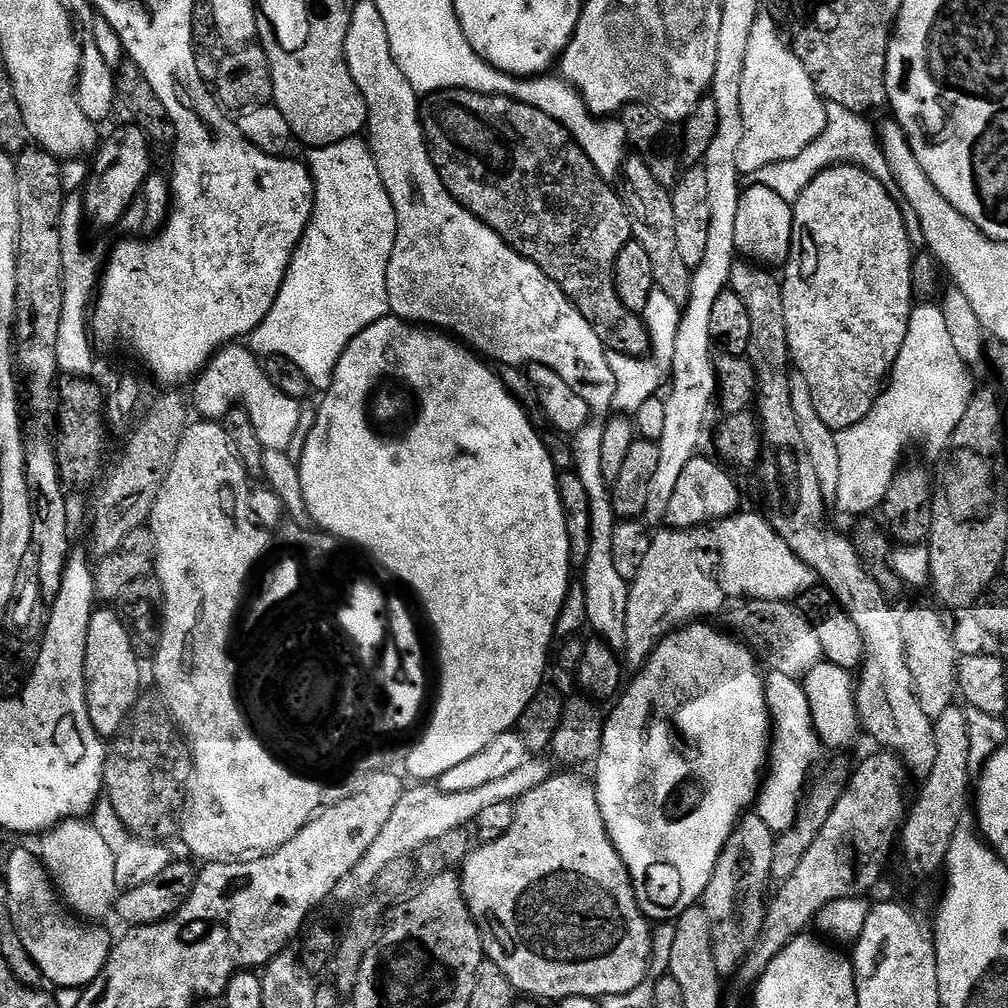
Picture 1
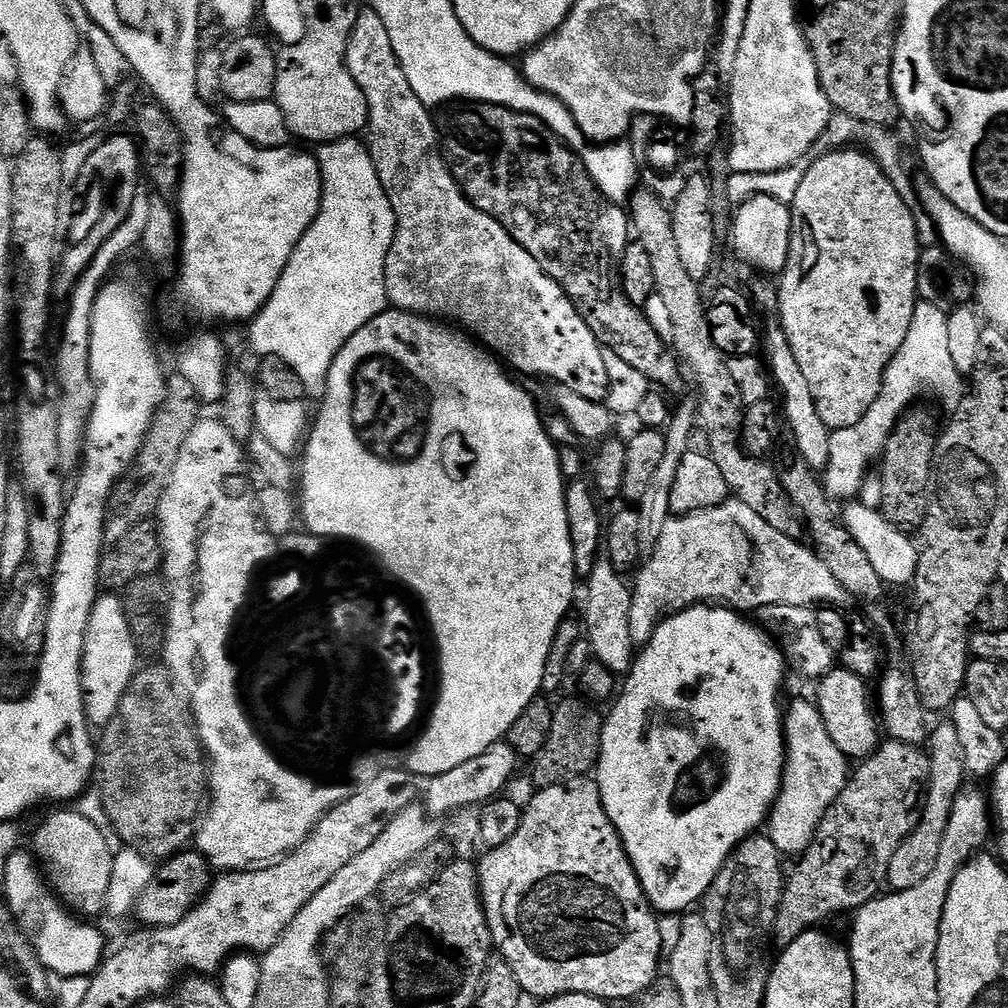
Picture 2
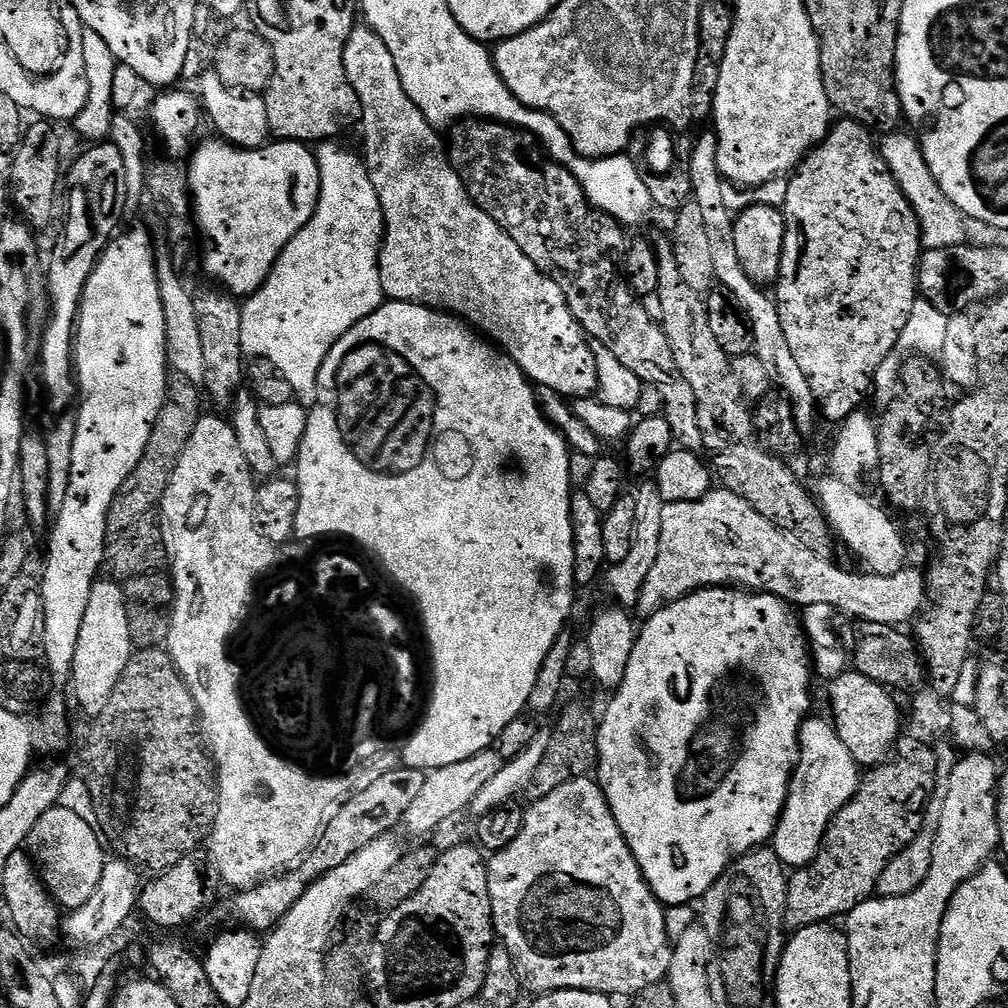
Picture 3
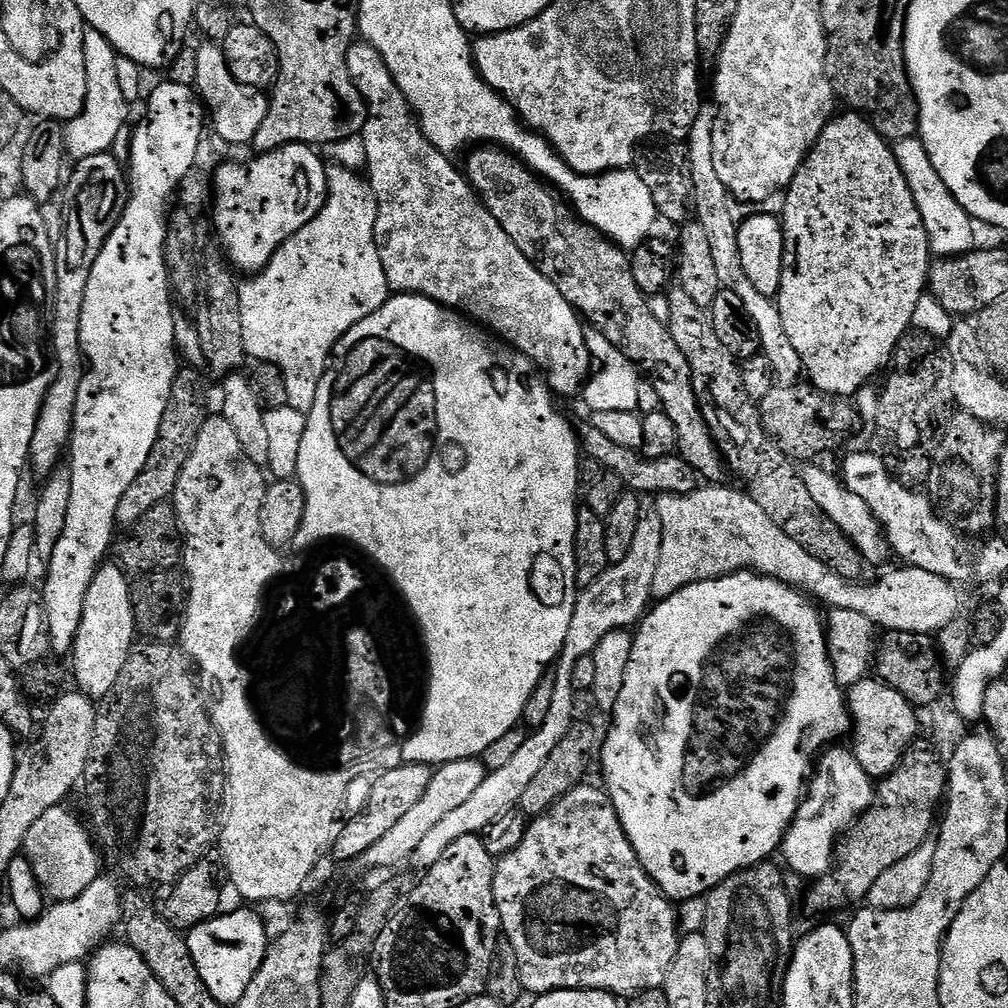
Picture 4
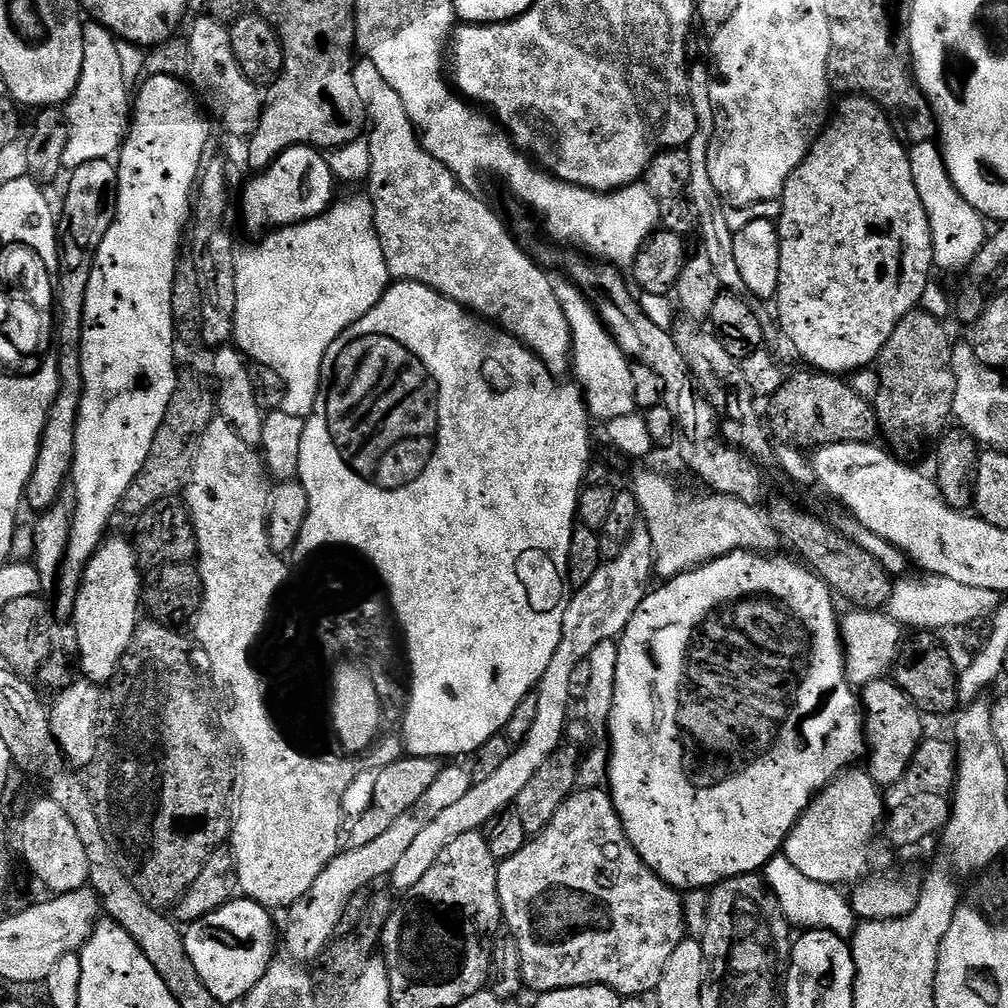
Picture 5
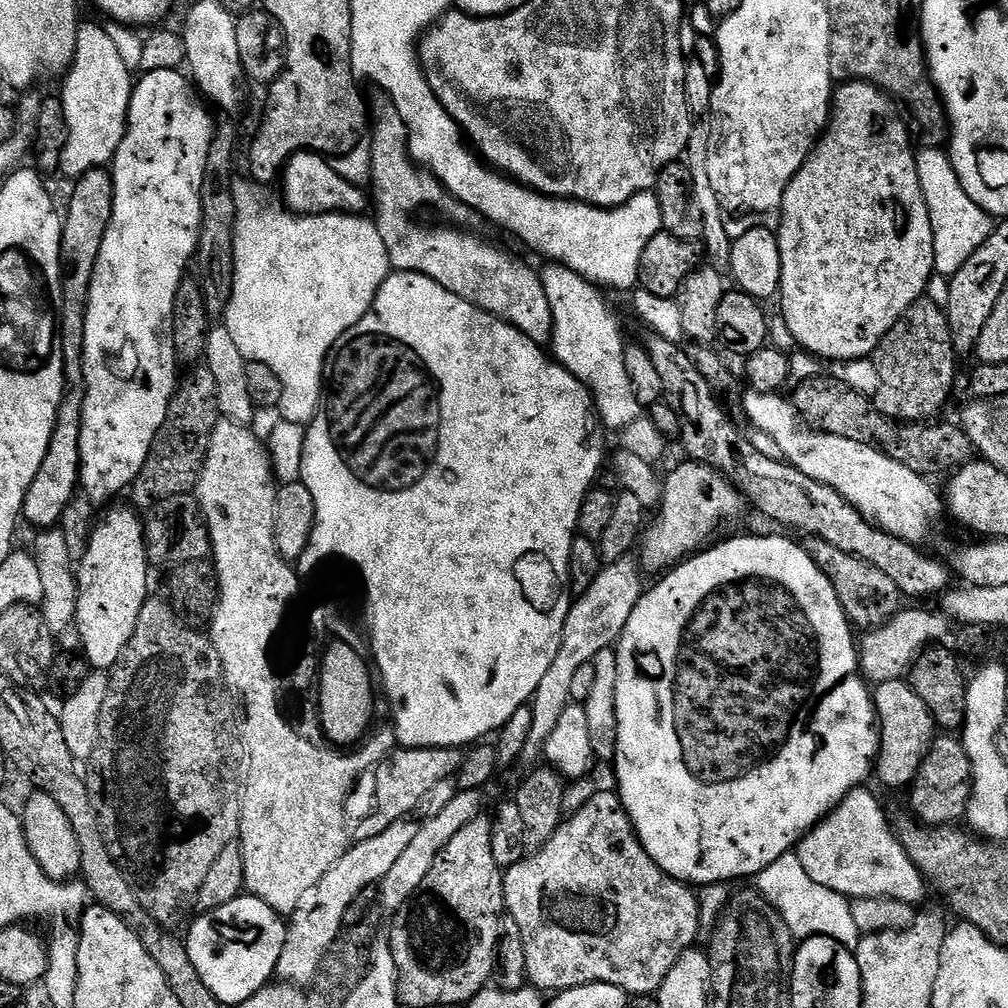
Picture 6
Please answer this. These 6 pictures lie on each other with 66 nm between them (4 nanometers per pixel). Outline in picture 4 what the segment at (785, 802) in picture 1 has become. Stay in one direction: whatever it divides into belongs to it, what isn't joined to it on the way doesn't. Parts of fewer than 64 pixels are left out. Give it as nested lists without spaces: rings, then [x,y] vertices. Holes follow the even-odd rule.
[[[832,746],[819,757],[806,785],[806,795],[784,836],[782,856],[800,876],[819,878],[831,872],[838,838],[874,803],[874,781],[847,747]]]

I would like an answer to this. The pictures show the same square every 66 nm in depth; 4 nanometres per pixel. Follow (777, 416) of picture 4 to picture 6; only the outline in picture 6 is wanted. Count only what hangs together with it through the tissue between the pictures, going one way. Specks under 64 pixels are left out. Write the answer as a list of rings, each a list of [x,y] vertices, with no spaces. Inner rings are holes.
[[[827,375],[805,379],[796,388],[790,399],[800,412],[801,420],[811,427],[834,434],[838,438],[850,438],[850,442],[862,442],[890,458],[910,466],[918,475],[925,478],[937,478],[943,472],[959,470],[973,459],[974,449],[963,427],[941,422],[905,422],[891,420],[876,409],[875,403],[858,390],[840,383],[839,379],[827,380]]]

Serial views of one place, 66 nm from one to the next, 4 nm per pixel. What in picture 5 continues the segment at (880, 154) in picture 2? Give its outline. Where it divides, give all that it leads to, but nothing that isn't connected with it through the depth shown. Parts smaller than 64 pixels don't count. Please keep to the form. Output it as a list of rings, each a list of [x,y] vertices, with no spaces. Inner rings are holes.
[[[932,140],[918,142],[908,148],[910,170],[914,170],[914,186],[918,186],[918,198],[926,210],[932,235],[932,262],[937,269],[944,272],[963,273],[972,259],[982,250],[986,239],[984,232],[985,217],[981,216],[954,186],[944,164],[944,153]]]

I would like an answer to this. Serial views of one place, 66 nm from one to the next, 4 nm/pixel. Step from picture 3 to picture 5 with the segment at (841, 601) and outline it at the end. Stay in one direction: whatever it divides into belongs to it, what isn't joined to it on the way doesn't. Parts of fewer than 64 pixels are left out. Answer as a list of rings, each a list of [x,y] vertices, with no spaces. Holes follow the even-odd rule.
[[[660,472],[638,473],[630,491],[636,496],[643,523],[652,539],[652,549],[656,552],[654,572],[661,581],[673,580],[683,572],[692,572],[731,552],[772,554],[779,549],[776,547],[781,547],[782,541],[771,519],[765,513],[763,516],[759,507],[733,496],[683,496],[672,489],[671,482]],[[925,575],[920,578],[924,580],[908,579],[900,578],[893,583],[892,596],[886,605],[887,615],[908,630],[955,630],[976,626],[979,620],[987,621],[995,616],[1002,604],[1001,593],[981,590],[978,586],[962,586],[962,582],[953,582],[950,578]]]

